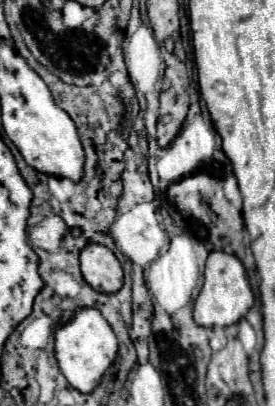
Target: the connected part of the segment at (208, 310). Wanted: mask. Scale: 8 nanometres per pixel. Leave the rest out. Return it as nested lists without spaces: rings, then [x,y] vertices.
[[[222,250],[210,252],[206,260],[206,270],[204,270],[204,286],[194,302],[194,320],[206,328],[212,328],[212,326],[224,328],[244,318],[246,312],[252,308],[252,304],[254,304],[254,292],[242,262],[234,254],[226,254]]]

